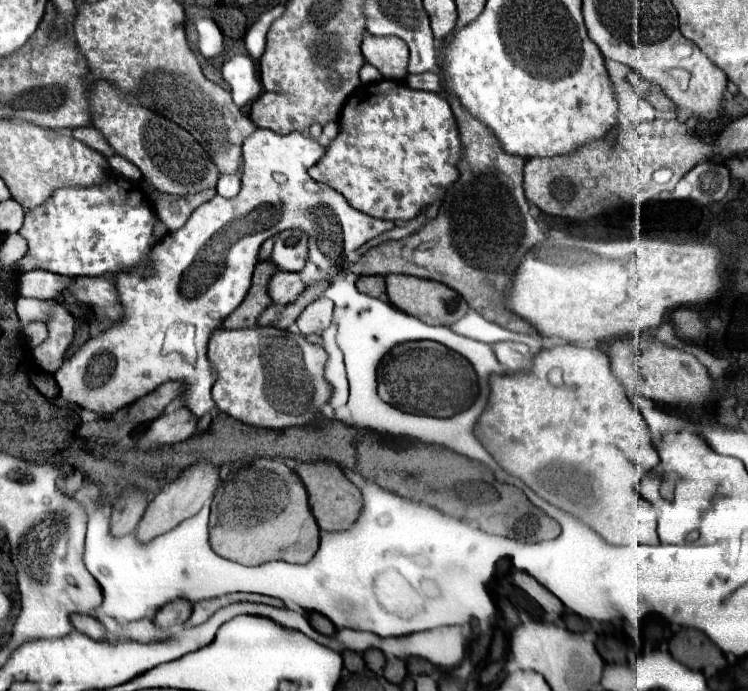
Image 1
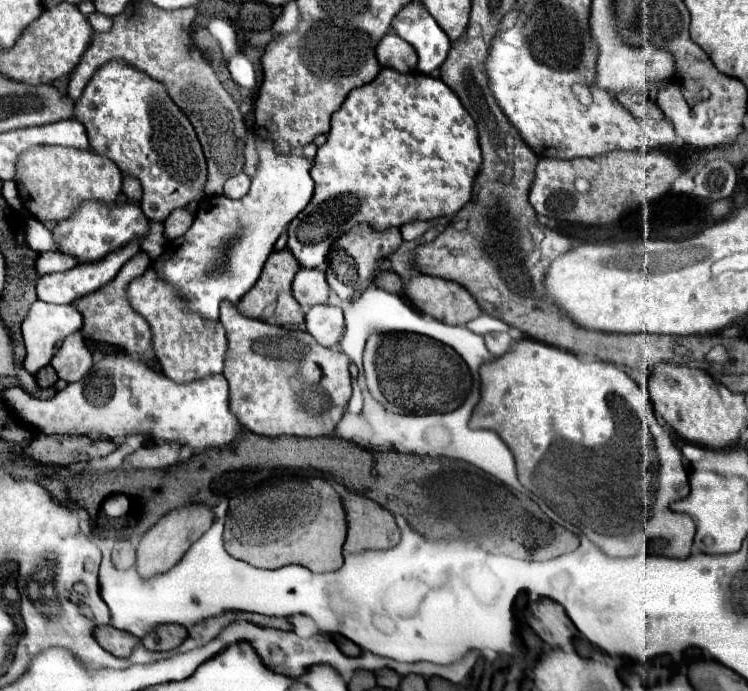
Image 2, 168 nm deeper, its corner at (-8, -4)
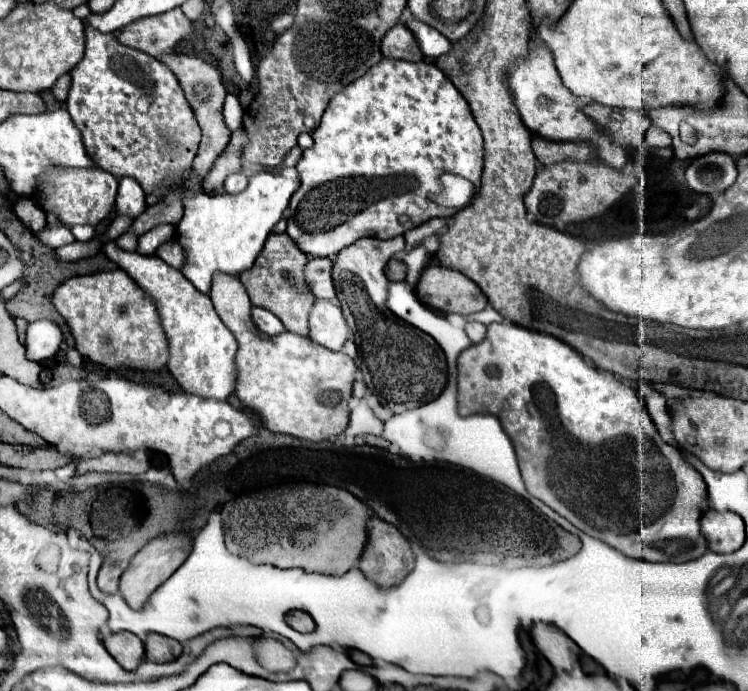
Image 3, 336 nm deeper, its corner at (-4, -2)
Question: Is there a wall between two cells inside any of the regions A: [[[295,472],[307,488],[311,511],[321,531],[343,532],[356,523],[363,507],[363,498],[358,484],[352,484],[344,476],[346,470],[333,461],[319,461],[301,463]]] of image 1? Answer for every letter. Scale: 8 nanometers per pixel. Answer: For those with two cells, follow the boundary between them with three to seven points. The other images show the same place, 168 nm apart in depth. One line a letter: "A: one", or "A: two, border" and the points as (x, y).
A: one

